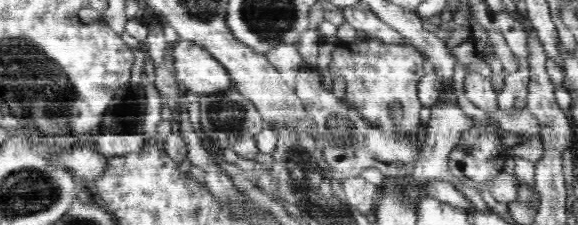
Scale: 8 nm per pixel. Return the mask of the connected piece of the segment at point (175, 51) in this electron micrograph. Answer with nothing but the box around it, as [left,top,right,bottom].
[170,39,233,95]

